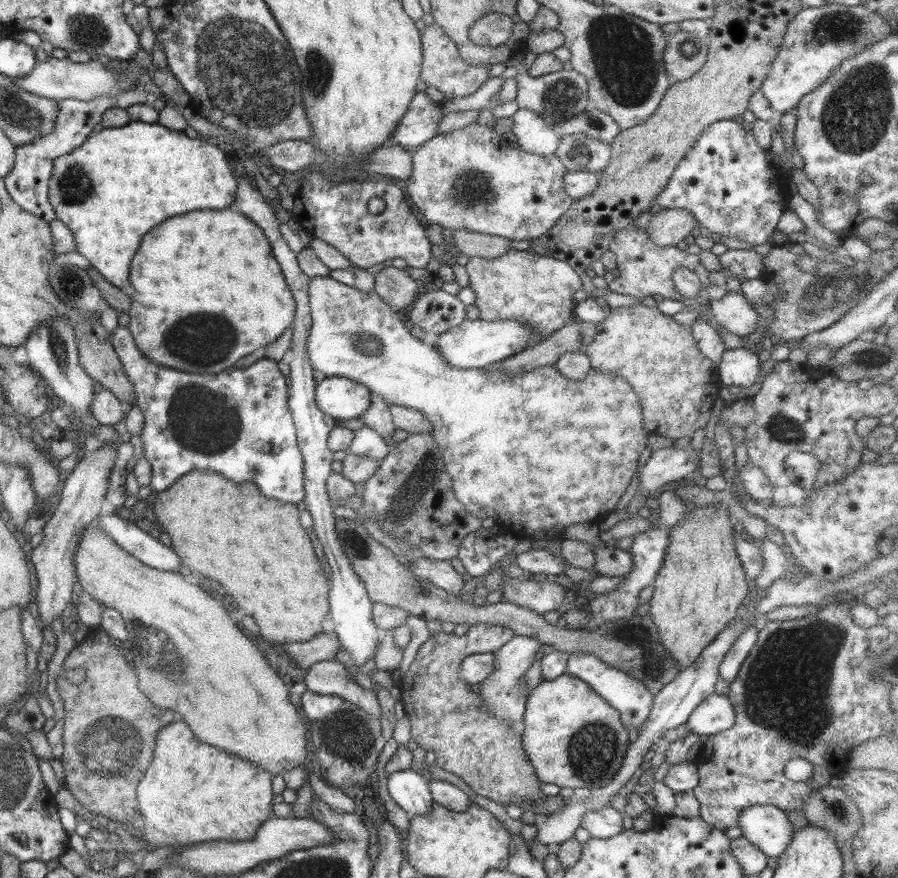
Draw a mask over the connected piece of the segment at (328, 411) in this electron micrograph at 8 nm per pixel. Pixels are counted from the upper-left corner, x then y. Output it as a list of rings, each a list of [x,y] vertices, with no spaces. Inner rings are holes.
[[[326,377],[315,384],[315,404],[319,411],[336,420],[359,418],[369,406],[367,387],[345,378]]]

